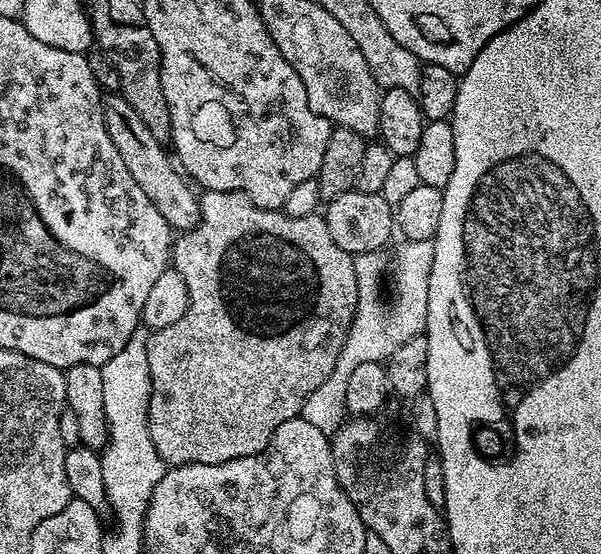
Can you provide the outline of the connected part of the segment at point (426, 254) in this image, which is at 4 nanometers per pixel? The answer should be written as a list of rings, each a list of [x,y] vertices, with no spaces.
[[[434,240],[399,242],[398,252],[394,255],[394,300],[390,303],[390,311],[382,304],[382,255],[370,251],[367,255],[354,256],[356,269],[356,285],[358,286],[358,308],[350,331],[346,334],[346,344],[336,361],[336,369],[313,393],[302,406],[300,418],[308,421],[315,429],[326,436],[333,436],[339,431],[348,418],[344,396],[348,390],[348,377],[368,361],[385,364],[404,341],[423,334],[428,317],[428,277],[432,273],[432,257],[434,256]]]

